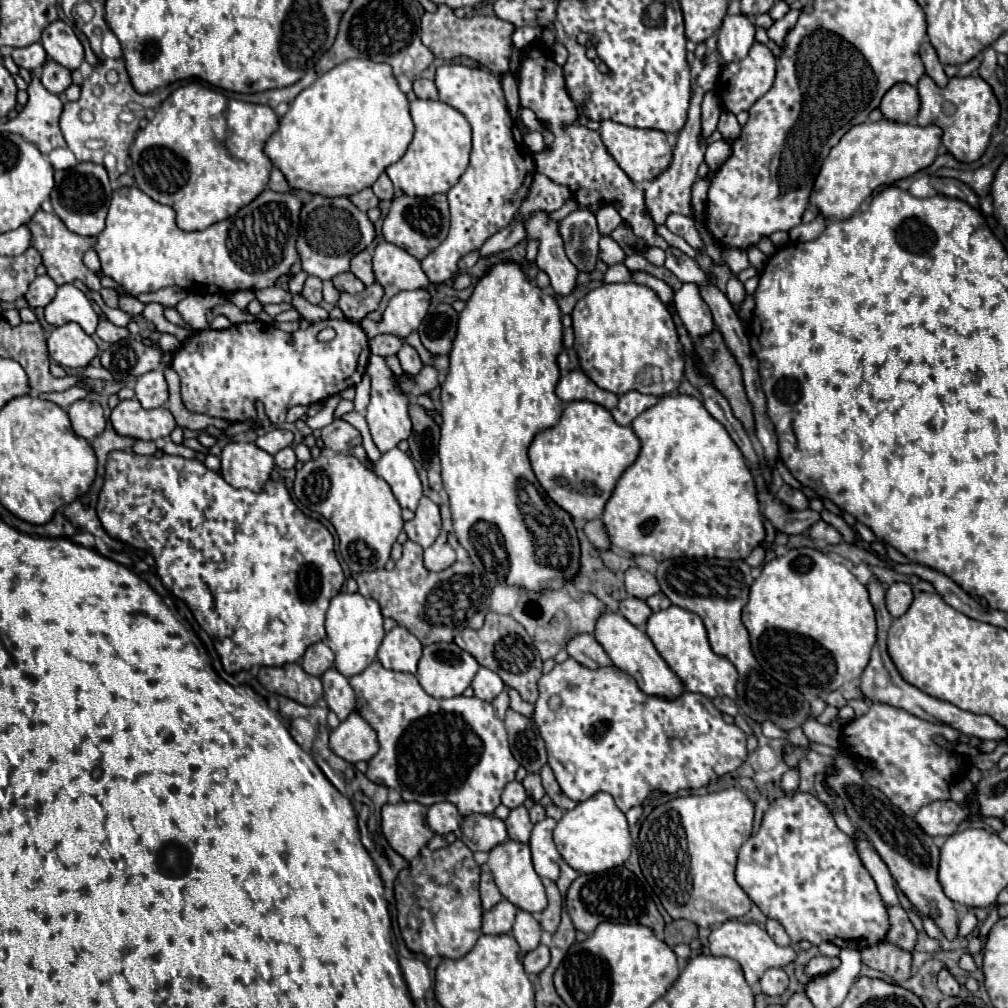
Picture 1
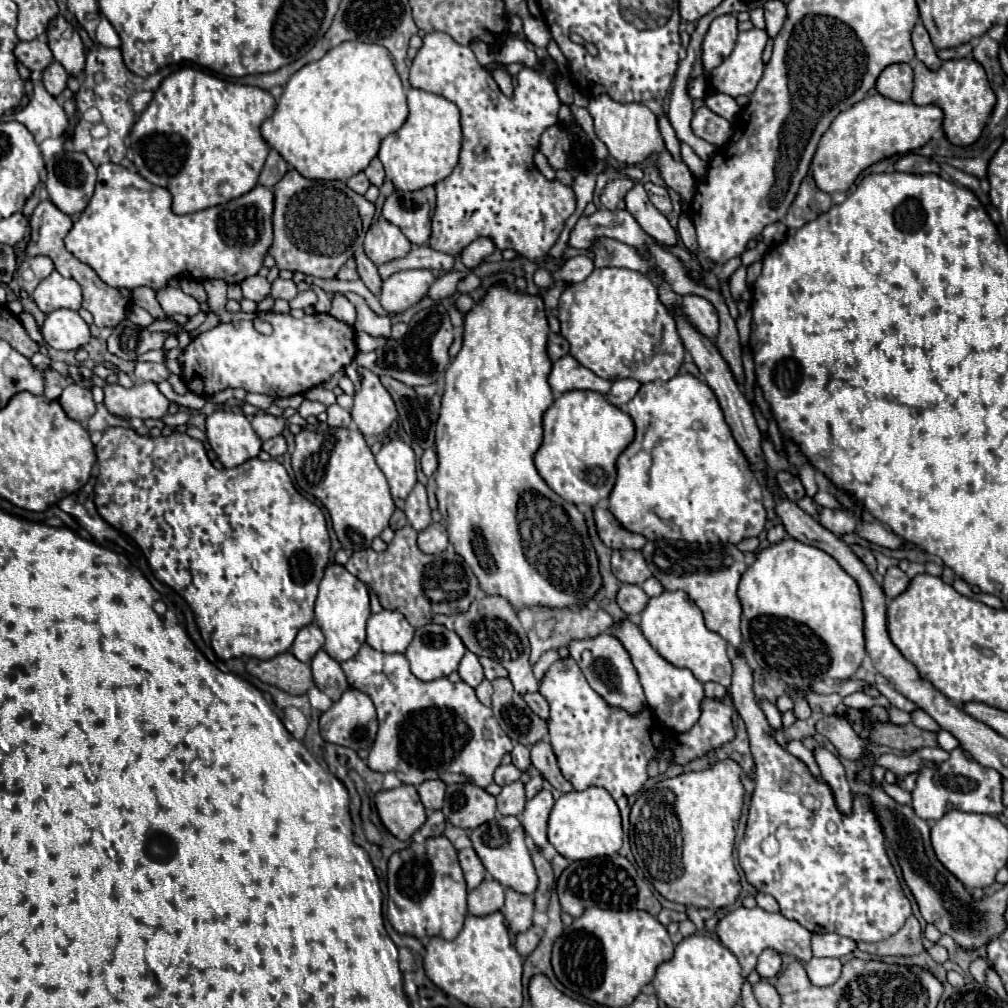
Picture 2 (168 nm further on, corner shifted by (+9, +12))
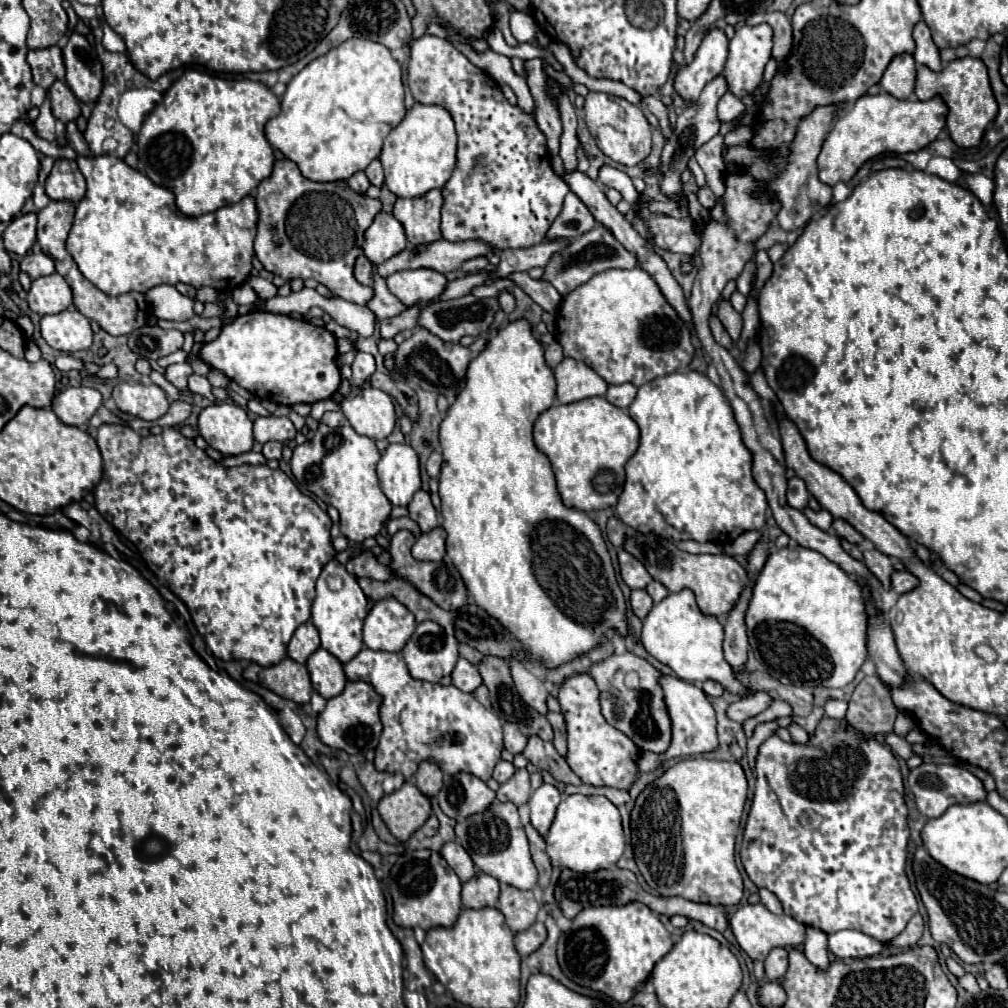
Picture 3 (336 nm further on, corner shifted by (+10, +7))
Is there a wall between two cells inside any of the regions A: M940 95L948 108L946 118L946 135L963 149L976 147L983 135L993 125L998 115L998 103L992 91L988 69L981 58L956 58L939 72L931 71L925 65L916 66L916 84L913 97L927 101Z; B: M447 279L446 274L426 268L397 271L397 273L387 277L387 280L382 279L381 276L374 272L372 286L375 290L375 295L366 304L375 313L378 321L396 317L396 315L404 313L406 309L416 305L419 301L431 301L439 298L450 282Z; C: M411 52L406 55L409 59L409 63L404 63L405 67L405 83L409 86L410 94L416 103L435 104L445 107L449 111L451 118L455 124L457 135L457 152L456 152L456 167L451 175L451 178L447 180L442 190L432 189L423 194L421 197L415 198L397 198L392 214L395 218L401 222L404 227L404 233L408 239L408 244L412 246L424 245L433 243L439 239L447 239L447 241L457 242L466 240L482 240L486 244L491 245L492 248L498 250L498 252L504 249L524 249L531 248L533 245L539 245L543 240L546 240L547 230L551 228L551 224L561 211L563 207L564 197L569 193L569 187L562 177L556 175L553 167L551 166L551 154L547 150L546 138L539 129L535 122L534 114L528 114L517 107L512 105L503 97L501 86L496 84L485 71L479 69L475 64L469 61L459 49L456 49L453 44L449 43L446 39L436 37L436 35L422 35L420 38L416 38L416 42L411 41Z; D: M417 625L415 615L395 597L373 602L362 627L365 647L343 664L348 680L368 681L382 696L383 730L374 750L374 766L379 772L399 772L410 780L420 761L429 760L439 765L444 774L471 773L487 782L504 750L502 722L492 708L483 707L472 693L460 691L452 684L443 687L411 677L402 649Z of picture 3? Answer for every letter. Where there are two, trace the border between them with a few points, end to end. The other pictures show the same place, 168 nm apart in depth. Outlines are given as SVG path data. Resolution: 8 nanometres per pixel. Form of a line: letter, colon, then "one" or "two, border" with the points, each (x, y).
A: one
B: two, border (386, 280), (385, 284), (388, 290), (405, 304), (410, 305)
C: two, border (442, 190), (443, 202), (440, 210), (442, 238)
D: two, border (365, 647), (374, 650), (401, 652)

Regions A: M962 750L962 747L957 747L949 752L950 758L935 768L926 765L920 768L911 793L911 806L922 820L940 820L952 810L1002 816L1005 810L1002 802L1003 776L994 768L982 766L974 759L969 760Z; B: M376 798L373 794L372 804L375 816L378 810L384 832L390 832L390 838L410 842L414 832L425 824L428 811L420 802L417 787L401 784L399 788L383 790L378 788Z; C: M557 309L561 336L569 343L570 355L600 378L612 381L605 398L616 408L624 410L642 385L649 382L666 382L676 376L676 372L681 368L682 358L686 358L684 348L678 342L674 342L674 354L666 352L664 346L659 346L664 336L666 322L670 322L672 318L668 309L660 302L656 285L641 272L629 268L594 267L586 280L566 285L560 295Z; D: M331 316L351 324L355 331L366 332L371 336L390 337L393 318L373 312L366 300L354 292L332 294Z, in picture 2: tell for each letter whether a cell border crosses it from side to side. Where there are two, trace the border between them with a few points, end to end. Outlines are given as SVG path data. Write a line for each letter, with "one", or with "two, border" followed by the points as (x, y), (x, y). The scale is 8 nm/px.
A: one
B: one
C: two, border (612, 381), (621, 377), (632, 377), (643, 384)
D: two, border (344, 293), (356, 312), (354, 325)

